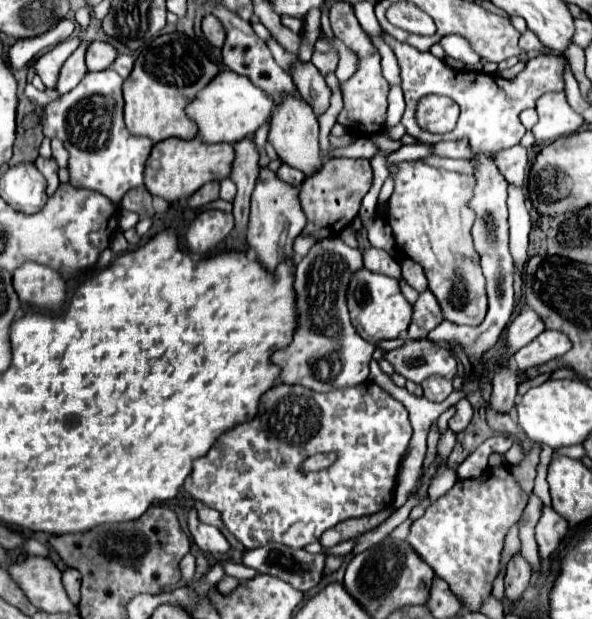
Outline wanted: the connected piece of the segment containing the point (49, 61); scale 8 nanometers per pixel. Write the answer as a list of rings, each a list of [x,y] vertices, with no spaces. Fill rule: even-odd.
[[[79,36],[69,38],[69,40],[61,42],[61,44],[57,44],[53,50],[45,52],[45,54],[37,60],[35,72],[41,76],[41,80],[43,80],[43,84],[45,84],[47,88],[53,88],[53,86],[57,84],[61,66],[63,66],[65,60],[79,48],[79,44],[81,44]]]

